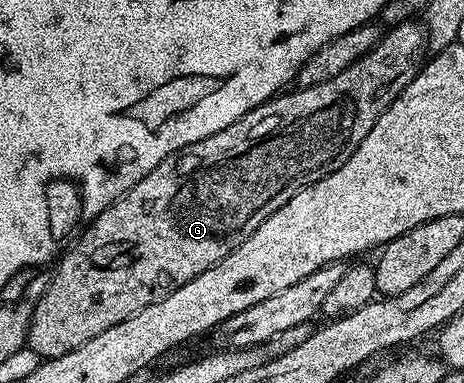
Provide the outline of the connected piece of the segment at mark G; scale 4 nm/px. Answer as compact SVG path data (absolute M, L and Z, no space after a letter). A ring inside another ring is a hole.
M418 19L406 20L388 27L383 33L381 42L377 46L373 46L373 50L369 50L369 54L365 54L357 62L353 62L353 66L349 66L349 70L341 70L341 74L329 78L329 82L317 82L317 86L309 86L308 88L296 87L295 92L291 92L292 90L284 91L271 100L266 100L261 106L249 110L249 114L237 118L237 122L233 122L233 126L225 126L225 130L217 130L217 134L209 134L209 138L201 138L201 142L193 142L189 146L166 156L154 170L145 174L145 178L141 178L141 182L137 182L137 186L129 189L121 199L114 200L97 219L86 225L82 235L62 253L61 259L54 265L54 267L56 266L55 273L50 273L47 288L43 291L43 296L33 310L33 318L27 331L26 347L32 348L38 356L48 360L55 360L61 354L69 354L69 350L77 350L77 346L85 346L85 342L89 342L89 338L97 338L97 334L109 330L109 326L117 326L117 322L125 322L133 314L145 310L145 306L153 304L157 300L163 300L173 290L185 286L185 282L197 278L197 274L201 274L212 268L217 262L221 262L221 258L225 258L230 252L237 250L237 246L241 246L241 242L245 242L245 238L249 238L249 234L253 234L253 230L257 230L257 226L261 226L261 222L265 222L265 218L269 218L269 214L281 210L281 206L285 206L285 202L289 202L289 198L293 198L293 194L297 194L302 188L308 188L313 182L333 174L333 170L337 170L341 166L345 166L345 162L349 162L349 154L353 150L357 150L357 146L361 146L361 138L365 138L365 134L369 134L369 130L373 130L373 122L377 122L377 118L381 118L384 110L399 97L401 90L405 90L405 86L409 86L409 82L413 82L413 78L419 73L420 67L424 63L425 55L423 56L423 52L425 53L426 48L427 33Z

